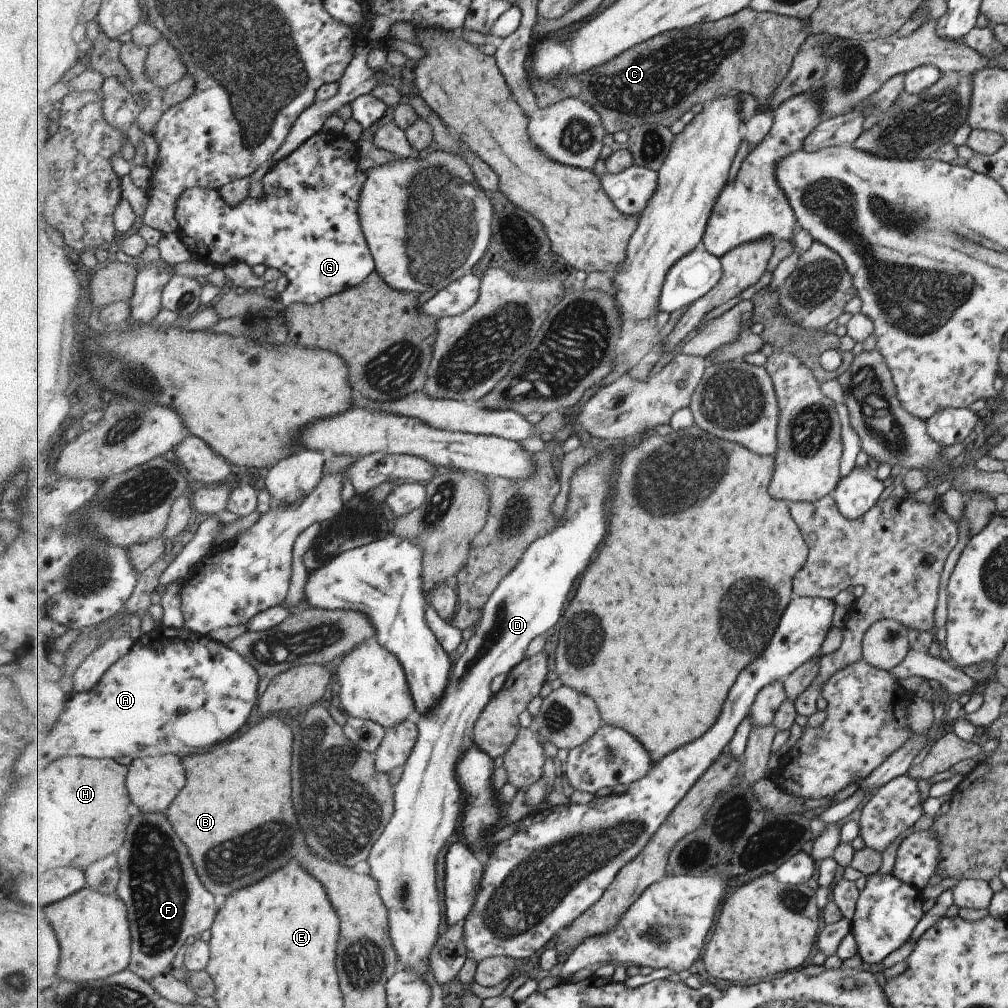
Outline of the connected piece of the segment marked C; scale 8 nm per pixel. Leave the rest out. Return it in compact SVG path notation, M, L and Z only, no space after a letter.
M745 7L734 15L718 21L702 22L701 25L690 26L685 29L670 30L649 40L640 42L621 55L589 72L582 72L575 78L561 80L555 78L549 83L542 84L542 78L534 80L533 93L538 106L545 108L561 102L567 97L582 98L591 103L599 111L606 130L626 133L639 125L657 123L669 127L678 121L683 114L687 114L693 104L707 104L710 99L718 95L725 95L733 80L735 89L753 93L762 107L770 101L779 83L791 70L795 53L811 33L809 18L800 19L786 17L771 11L757 12L751 7Z

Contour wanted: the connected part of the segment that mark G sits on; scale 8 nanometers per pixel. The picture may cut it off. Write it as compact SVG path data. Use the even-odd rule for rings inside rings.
M321 131L312 136L307 142L304 142L298 149L293 151L293 154L280 160L277 164L273 164L264 175L262 181L262 196L260 198L248 198L243 201L238 207L232 207L225 202L220 191L215 189L202 189L197 187L186 190L179 198L177 210L175 210L175 220L177 220L177 227L183 242L190 248L191 252L195 254L197 260L201 262L210 263L214 266L226 267L229 265L236 265L237 263L245 263L249 266L254 264L263 264L266 267L273 267L278 269L281 273L286 275L289 280L285 293L280 295L278 311L286 313L286 310L291 306L299 303L306 305L314 305L321 302L323 299L329 298L333 295L345 292L351 287L360 285L371 273L376 270L376 262L374 261L374 254L370 249L366 236L361 228L360 218L360 194L362 193L365 181L368 180L369 170L359 170L360 144L358 141L351 141L343 132L340 133L331 131Z

